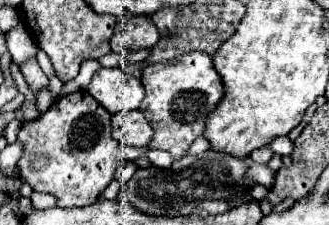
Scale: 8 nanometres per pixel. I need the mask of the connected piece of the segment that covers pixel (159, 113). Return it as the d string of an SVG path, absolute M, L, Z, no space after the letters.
M193 51L167 63L147 65L141 71L141 85L145 87L145 99L139 111L143 111L155 131L149 149L169 151L175 159L185 157L189 145L203 135L209 111L213 111L215 103L223 97L223 83L211 57L201 51Z

